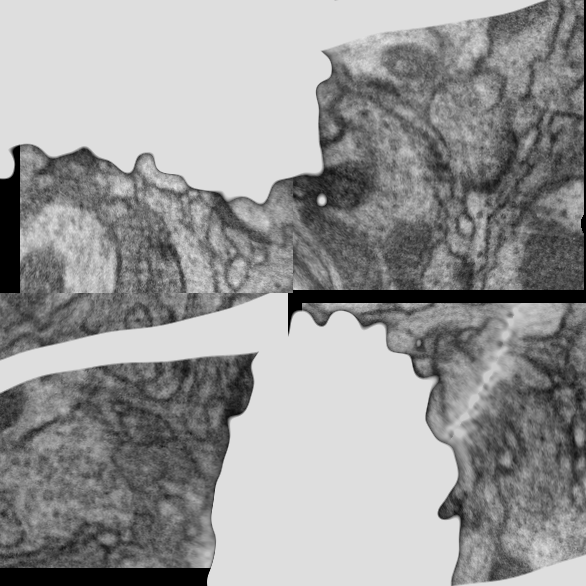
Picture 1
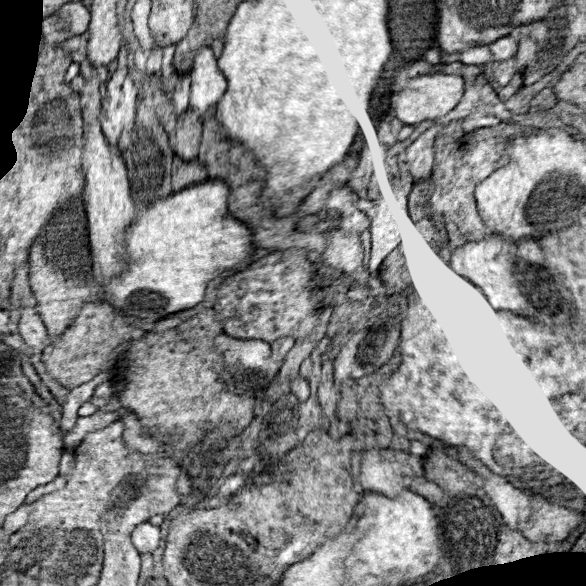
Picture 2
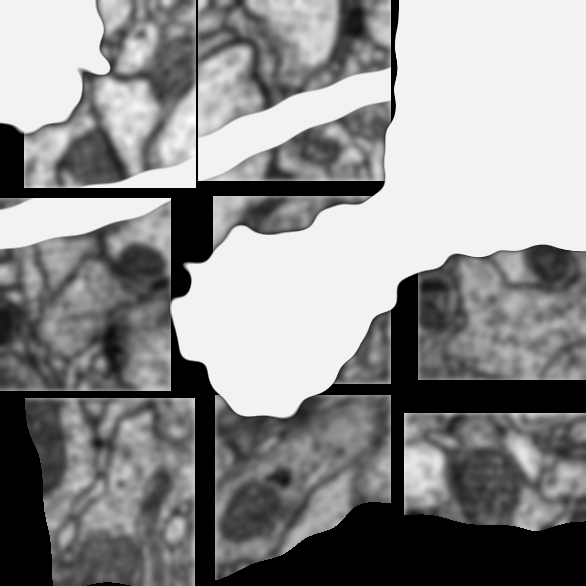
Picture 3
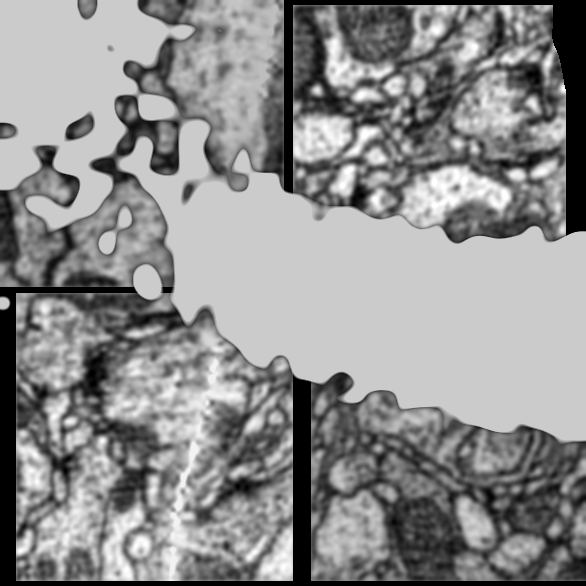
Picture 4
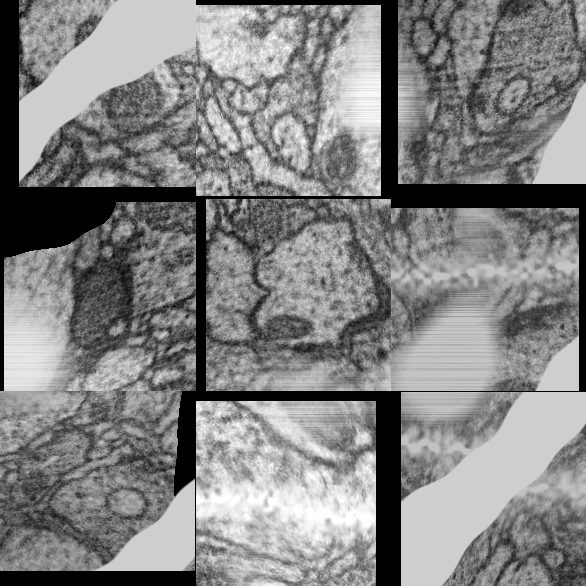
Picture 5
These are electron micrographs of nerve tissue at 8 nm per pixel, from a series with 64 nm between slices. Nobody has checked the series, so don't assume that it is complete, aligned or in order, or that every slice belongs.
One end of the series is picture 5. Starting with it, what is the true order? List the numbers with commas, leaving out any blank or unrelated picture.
5, 1, 4, 2, 3

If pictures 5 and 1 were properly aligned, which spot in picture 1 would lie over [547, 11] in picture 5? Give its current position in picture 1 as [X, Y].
[139, 254]

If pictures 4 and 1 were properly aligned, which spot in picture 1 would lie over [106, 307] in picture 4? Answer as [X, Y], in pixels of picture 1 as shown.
[426, 79]

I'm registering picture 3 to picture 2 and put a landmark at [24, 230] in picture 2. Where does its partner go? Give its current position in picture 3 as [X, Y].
[46, 156]

